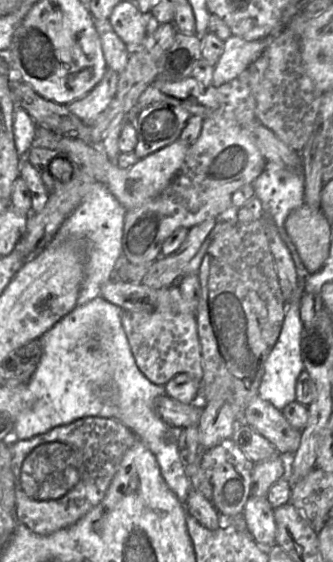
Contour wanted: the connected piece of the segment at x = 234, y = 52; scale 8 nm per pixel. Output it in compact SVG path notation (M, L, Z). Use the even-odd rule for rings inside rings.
M231 35L224 41L224 51L214 66L212 86L220 87L239 76L264 53L269 41L270 39L246 41Z

